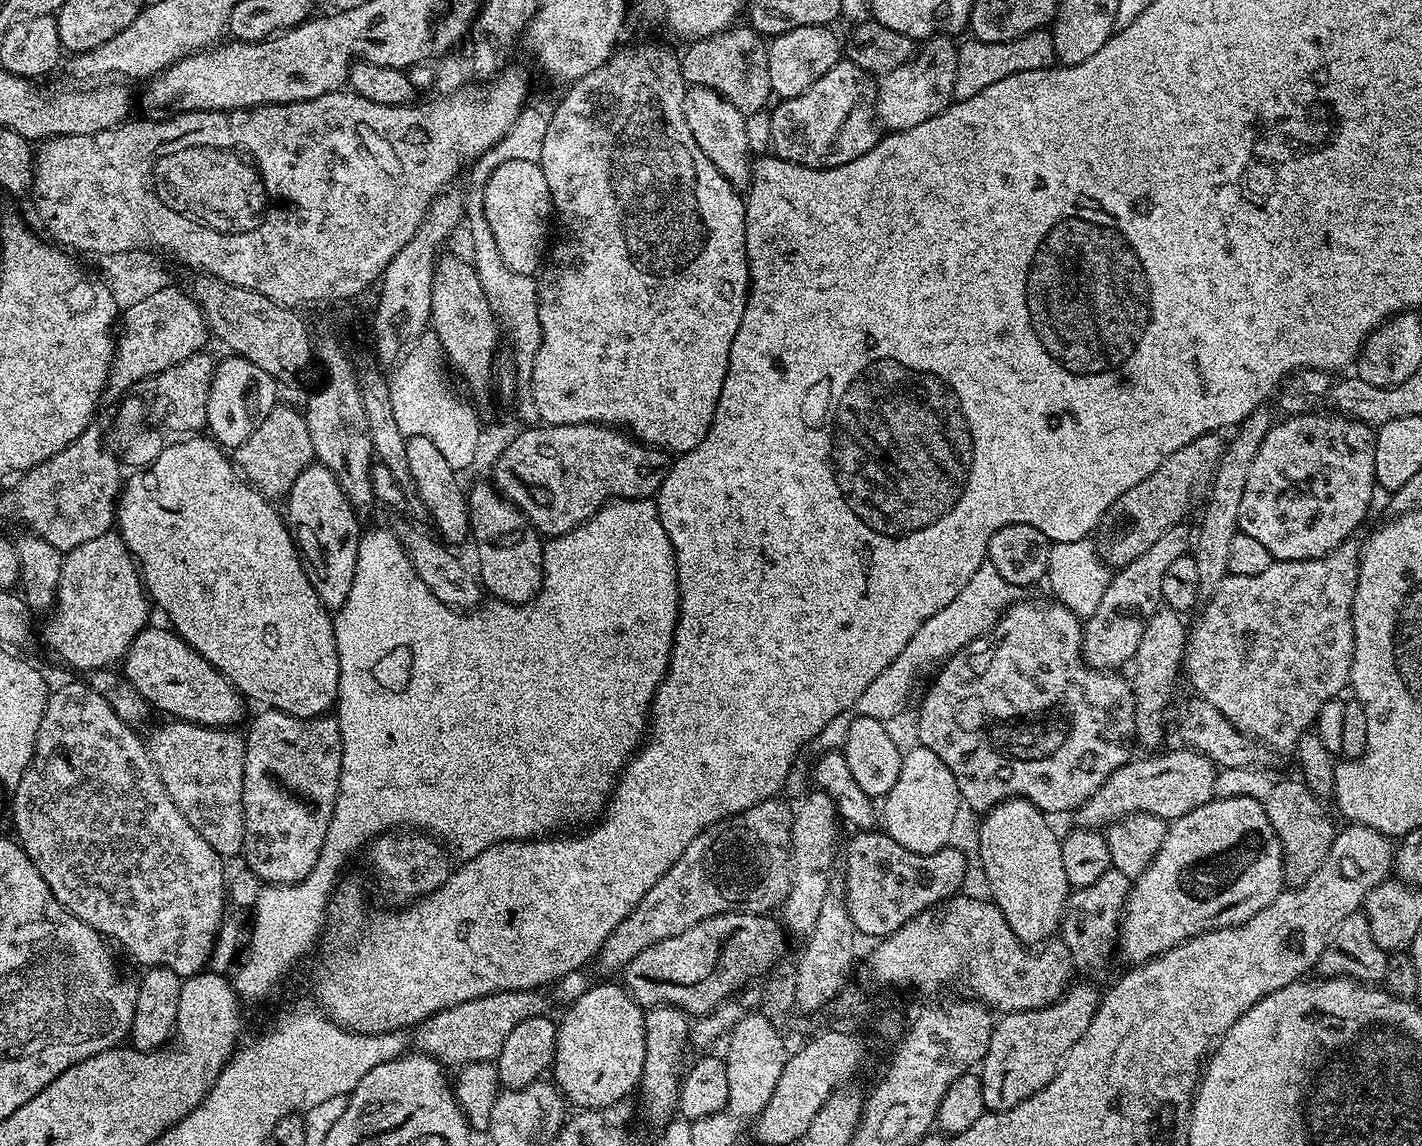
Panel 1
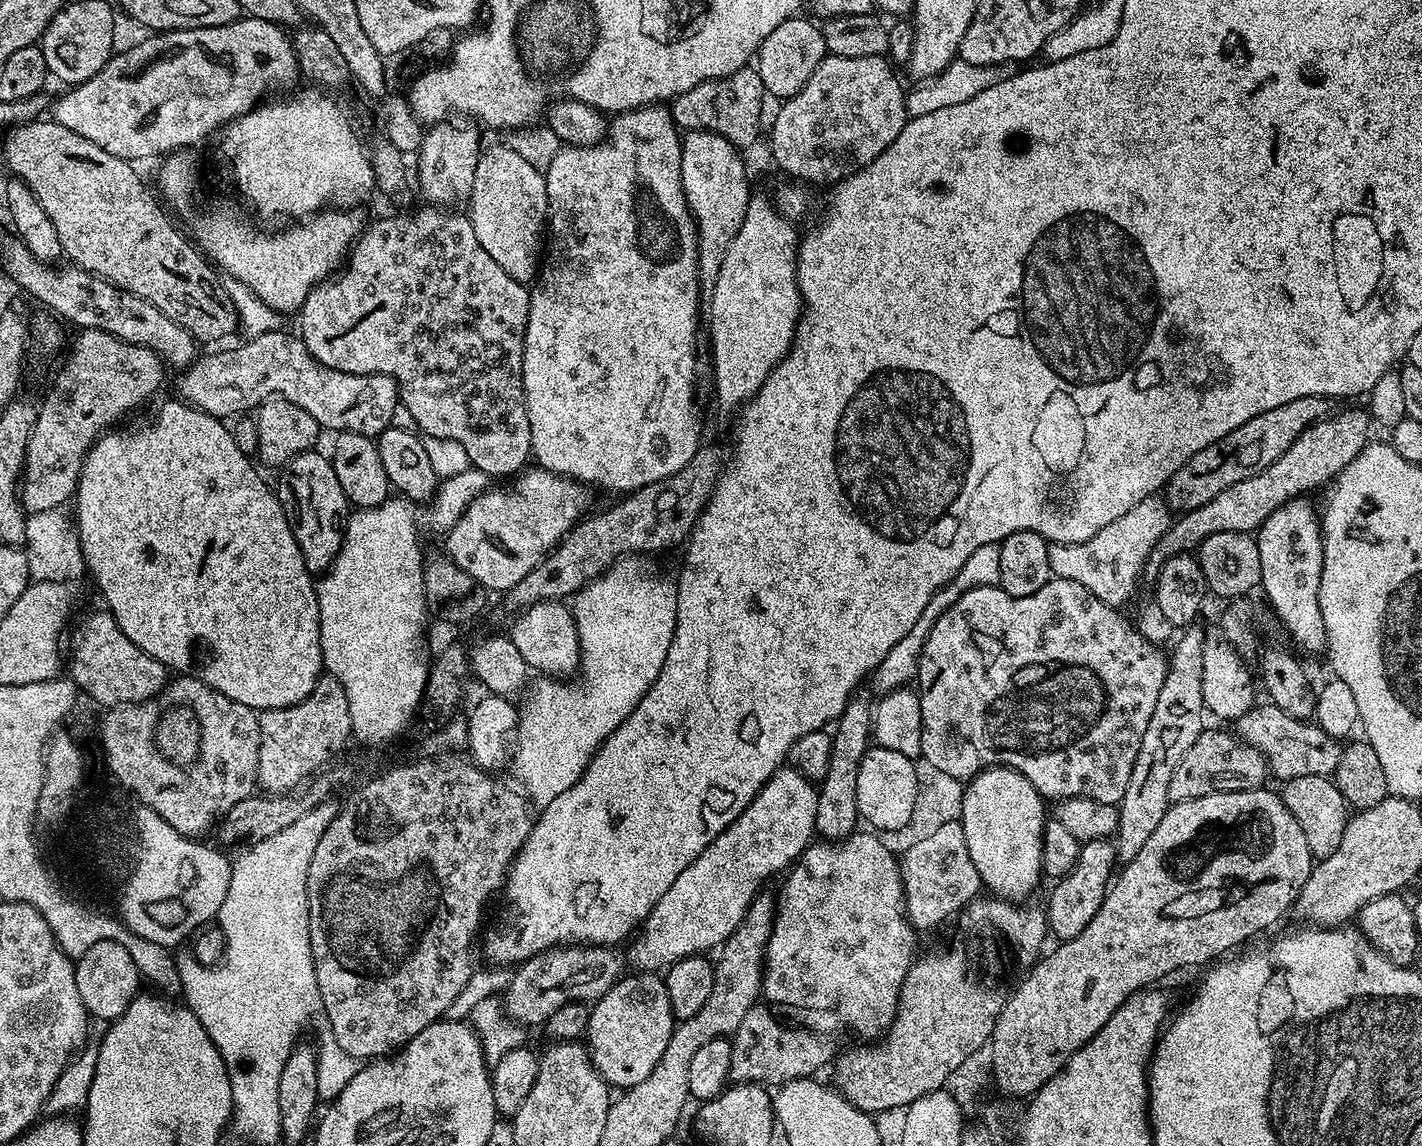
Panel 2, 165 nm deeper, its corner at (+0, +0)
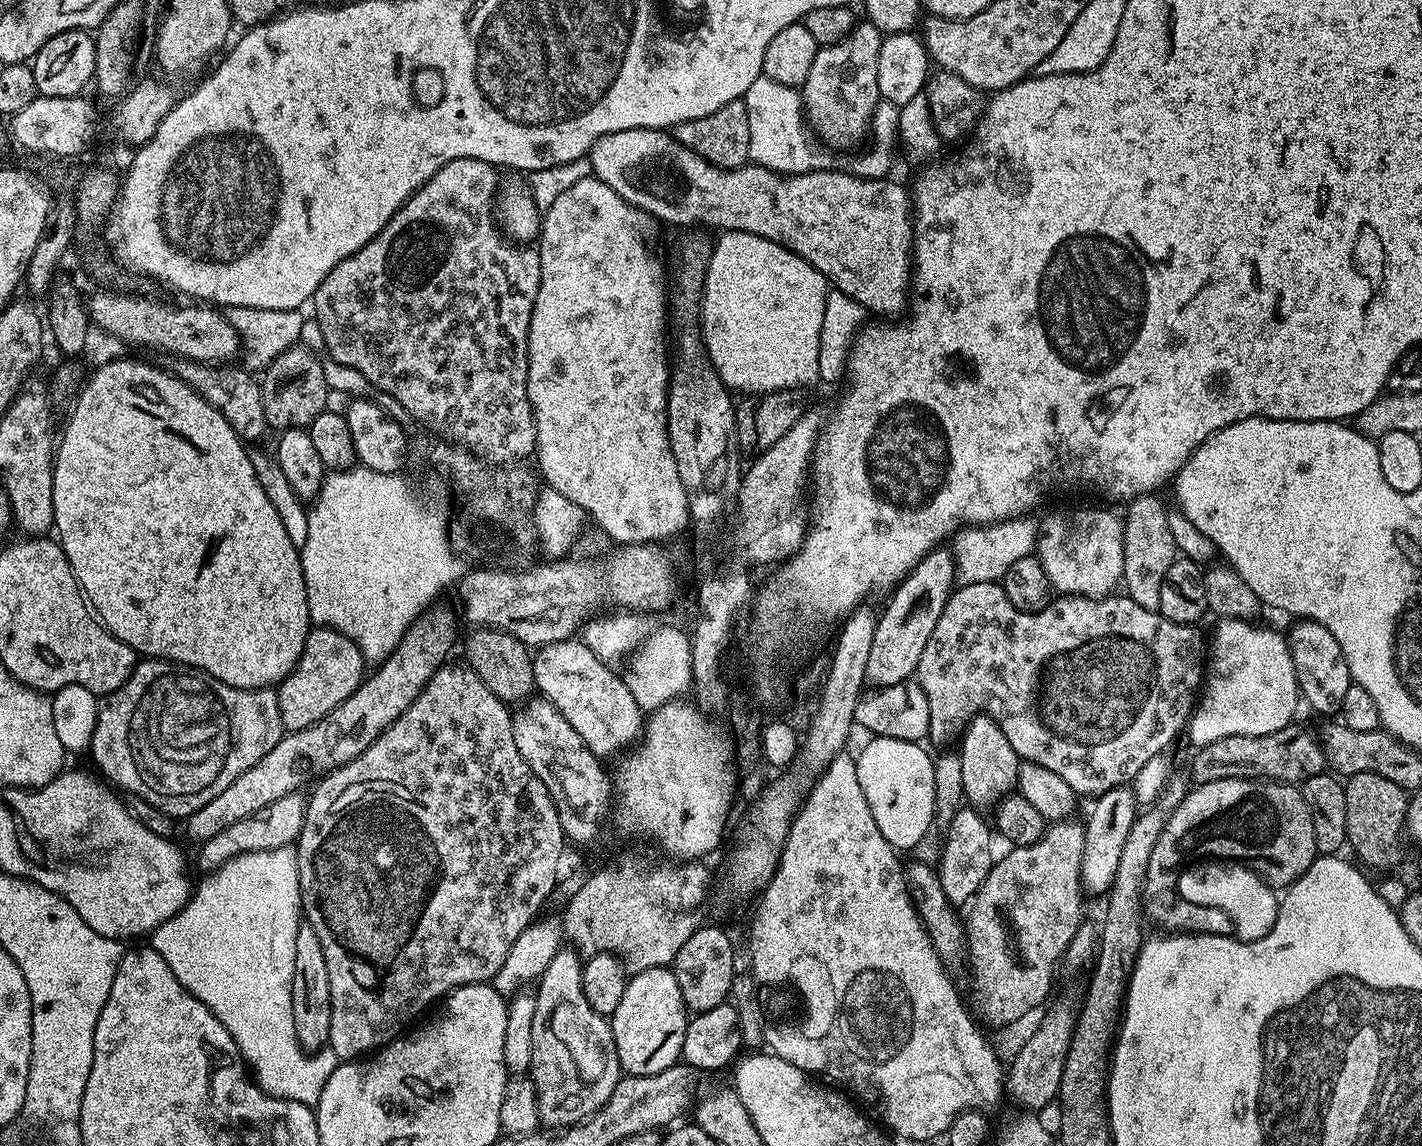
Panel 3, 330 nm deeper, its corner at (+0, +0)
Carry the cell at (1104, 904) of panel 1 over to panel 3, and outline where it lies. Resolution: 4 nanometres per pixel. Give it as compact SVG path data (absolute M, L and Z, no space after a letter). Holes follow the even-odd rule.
M1128 786L1111 788L1108 792L1095 797L1091 801L1092 813L1088 821L1083 821L1084 846L1080 852L1078 880L1088 892L1105 893L1116 877L1120 859L1125 852L1125 844L1132 829L1132 823L1138 815L1138 803L1133 789Z

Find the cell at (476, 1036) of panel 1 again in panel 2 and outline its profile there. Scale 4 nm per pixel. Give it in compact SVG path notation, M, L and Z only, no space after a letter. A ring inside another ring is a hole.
M560 945L531 956L512 973L510 986L502 993L504 1011L516 1023L545 1025L564 1005L600 1000L623 975L623 955L609 945Z

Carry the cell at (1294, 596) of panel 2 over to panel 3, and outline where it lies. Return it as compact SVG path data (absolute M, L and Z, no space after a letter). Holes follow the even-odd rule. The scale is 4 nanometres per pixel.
M1301 619L1301 624L1292 628L1292 633L1287 633L1288 653L1292 656L1292 666L1296 671L1296 686L1299 695L1316 712L1337 711L1340 699L1352 685L1350 674L1342 650L1338 642L1334 642L1334 634L1317 620Z

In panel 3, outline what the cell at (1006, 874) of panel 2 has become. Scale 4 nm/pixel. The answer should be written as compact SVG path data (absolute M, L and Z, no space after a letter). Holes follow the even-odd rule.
M975 716L959 737L958 755L961 760L963 799L969 805L984 810L984 807L995 805L1017 787L1016 779L1022 763L1019 754L1006 742L1006 734L989 716Z

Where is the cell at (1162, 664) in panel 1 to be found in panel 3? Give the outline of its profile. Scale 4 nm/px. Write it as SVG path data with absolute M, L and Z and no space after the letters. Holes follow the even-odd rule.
M1143 494L1127 505L1123 523L1123 581L1126 595L1138 606L1151 612L1160 611L1160 590L1164 572L1176 557L1173 536L1170 534L1168 510L1159 500L1159 495Z

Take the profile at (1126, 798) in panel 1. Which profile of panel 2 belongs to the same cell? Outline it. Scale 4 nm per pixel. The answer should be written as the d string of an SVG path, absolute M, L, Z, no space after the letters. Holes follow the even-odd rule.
M1204 730L1182 756L1169 787L1168 798L1172 804L1186 802L1190 798L1206 798L1206 794L1252 792L1265 783L1264 776L1269 775L1269 770L1264 756L1258 754L1254 746L1250 746L1231 731L1228 732Z

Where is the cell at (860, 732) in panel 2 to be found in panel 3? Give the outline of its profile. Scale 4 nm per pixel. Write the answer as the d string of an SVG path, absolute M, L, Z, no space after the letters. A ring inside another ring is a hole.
M943 547L933 548L923 560L917 562L912 573L896 585L892 595L883 605L882 611L875 617L874 638L871 639L870 654L867 655L864 676L869 685L899 684L915 673L918 658L922 656L922 650L926 646L934 626L938 626L938 618L946 606L948 597L954 591L954 583L952 584L954 568L946 568L946 562L954 562L954 558L946 558L946 550Z

